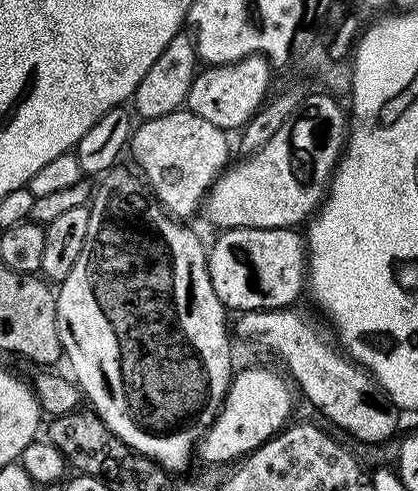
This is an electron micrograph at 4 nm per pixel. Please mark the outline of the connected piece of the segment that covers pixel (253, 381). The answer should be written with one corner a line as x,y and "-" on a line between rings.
251,366
232,377
219,411
215,413
213,424
207,427
197,443
197,458
198,461
200,458
200,463
234,463
251,454
257,447
264,446
292,421
291,409
295,406
297,394
292,383
280,374
267,366

